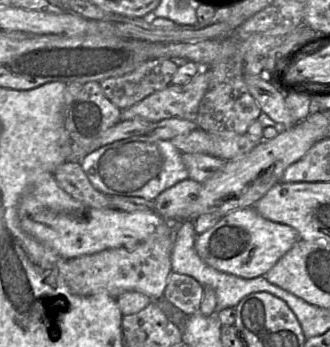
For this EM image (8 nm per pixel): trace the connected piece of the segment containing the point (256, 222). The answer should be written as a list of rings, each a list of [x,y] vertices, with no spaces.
[[[254,207],[236,209],[220,218],[210,229],[196,235],[195,250],[210,267],[233,276],[253,279],[264,276],[299,240],[290,226],[263,218]]]

